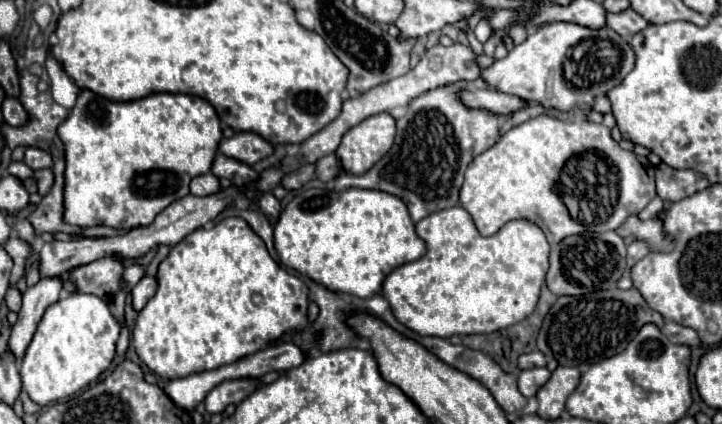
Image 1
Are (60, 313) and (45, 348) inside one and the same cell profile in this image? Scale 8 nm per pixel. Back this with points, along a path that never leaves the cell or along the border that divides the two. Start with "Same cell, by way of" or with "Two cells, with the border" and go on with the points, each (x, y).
Same cell, by way of (66, 330)

